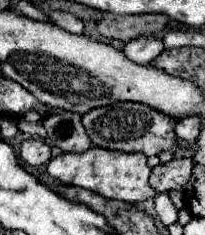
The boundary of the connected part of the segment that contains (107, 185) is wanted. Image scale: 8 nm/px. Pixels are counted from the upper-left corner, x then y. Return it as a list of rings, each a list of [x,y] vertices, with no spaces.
[[[92,147],[86,153],[62,153],[48,163],[46,169],[54,179],[66,185],[78,185],[100,193],[108,199],[118,199],[126,203],[140,203],[148,197],[154,197],[154,189],[148,185],[150,167],[146,165],[144,153],[122,153],[122,151],[108,151],[100,147]]]

